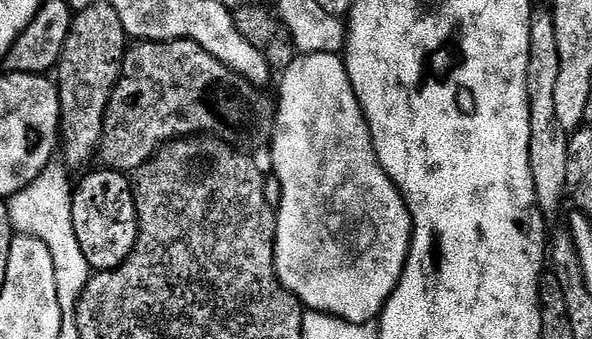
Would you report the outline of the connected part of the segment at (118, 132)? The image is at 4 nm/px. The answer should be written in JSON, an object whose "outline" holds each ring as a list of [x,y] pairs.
{"outline":[[[170,40],[167,42],[136,42],[124,53],[124,71],[116,88],[112,92],[112,101],[108,103],[108,114],[104,120],[104,142],[102,150],[106,154],[107,167],[117,172],[125,174],[135,173],[137,168],[147,164],[157,152],[163,149],[165,144],[171,144],[173,140],[183,140],[185,138],[196,138],[201,134],[207,134],[223,143],[232,145],[233,149],[245,154],[255,153],[255,148],[269,147],[273,132],[276,131],[276,110],[278,104],[272,100],[257,85],[249,82],[245,76],[239,76],[234,70],[230,70],[218,58],[214,58],[205,48],[198,46],[193,40]]]}

